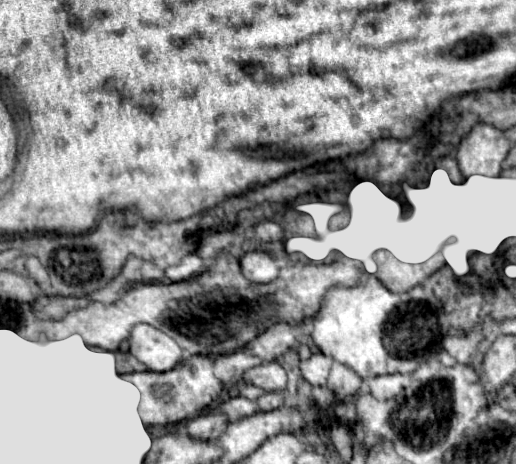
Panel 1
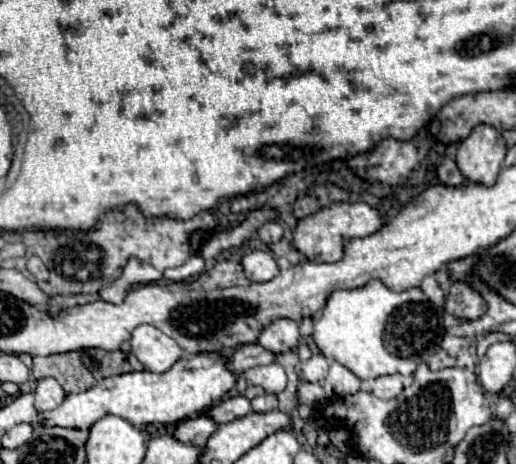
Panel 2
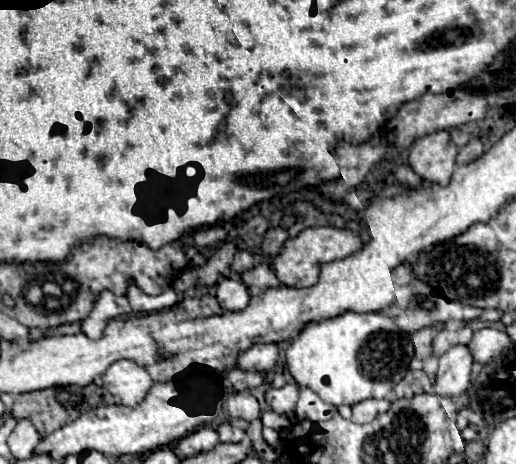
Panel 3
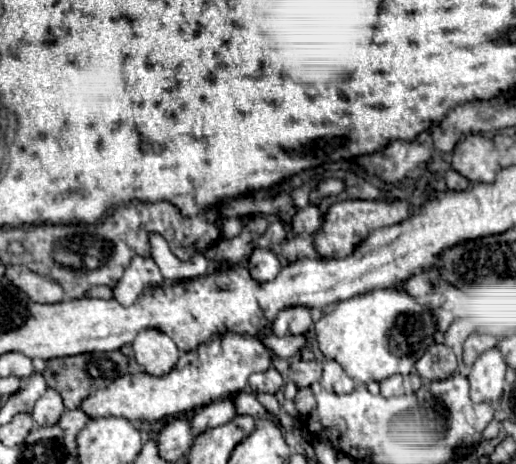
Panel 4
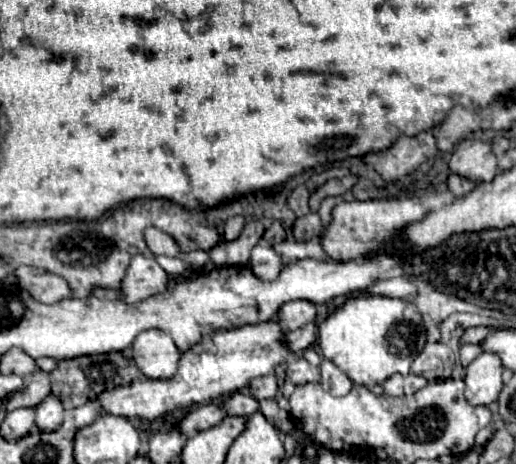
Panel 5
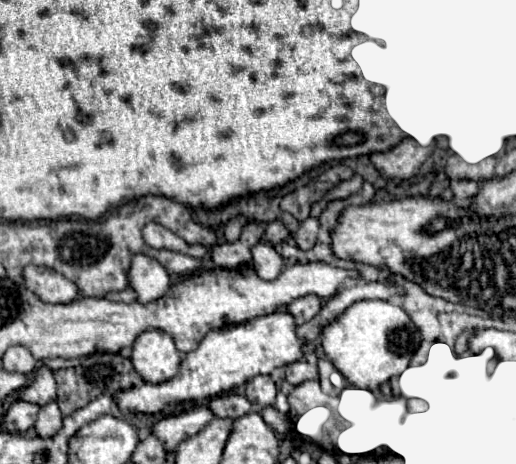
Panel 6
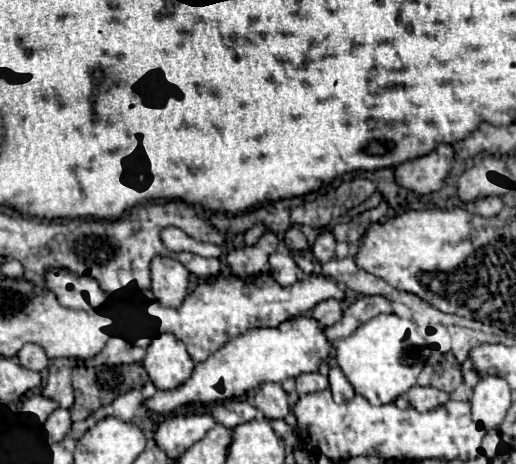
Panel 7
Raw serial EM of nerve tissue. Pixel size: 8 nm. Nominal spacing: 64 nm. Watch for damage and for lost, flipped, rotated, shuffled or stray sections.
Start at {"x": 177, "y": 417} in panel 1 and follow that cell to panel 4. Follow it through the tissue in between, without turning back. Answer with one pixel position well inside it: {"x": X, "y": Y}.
{"x": 219, "y": 369}

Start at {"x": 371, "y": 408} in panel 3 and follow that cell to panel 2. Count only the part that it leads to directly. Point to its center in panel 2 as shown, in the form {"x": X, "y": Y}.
{"x": 384, "y": 387}

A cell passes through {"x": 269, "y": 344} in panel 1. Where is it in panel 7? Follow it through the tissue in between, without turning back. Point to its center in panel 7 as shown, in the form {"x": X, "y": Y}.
{"x": 328, "y": 311}

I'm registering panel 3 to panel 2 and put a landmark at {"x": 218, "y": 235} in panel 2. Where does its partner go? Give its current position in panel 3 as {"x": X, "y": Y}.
{"x": 187, "y": 266}

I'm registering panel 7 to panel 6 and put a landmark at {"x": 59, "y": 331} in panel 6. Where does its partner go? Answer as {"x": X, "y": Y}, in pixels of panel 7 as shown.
{"x": 73, "y": 332}

